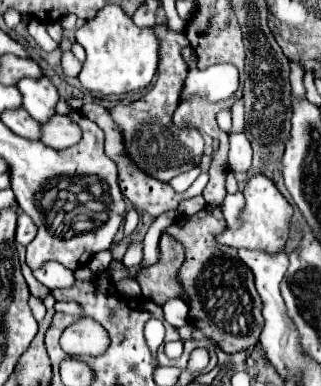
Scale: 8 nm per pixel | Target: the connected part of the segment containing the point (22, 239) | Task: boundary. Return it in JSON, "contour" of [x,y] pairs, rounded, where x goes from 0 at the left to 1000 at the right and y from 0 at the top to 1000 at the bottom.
{"contour":[[[81,552],[56,557],[56,588],[50,588],[50,624],[62,635],[87,635],[112,614],[112,588],[100,567]]]}

